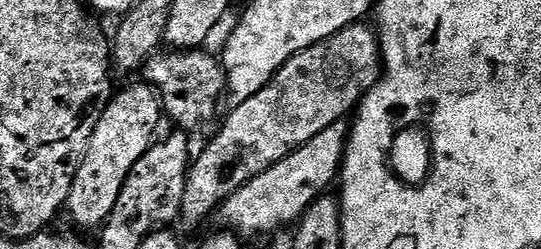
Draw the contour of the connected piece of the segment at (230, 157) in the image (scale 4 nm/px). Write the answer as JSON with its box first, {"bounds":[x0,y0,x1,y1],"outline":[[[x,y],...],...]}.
{"bounds":[179,21,383,230],"outline":[[[363,21],[354,23],[352,27],[333,33],[333,37],[297,53],[269,80],[265,89],[253,93],[249,101],[241,101],[230,108],[231,116],[223,128],[208,141],[207,148],[200,155],[198,152],[194,156],[188,168],[179,210],[179,223],[185,230],[197,230],[206,221],[207,214],[211,210],[212,214],[238,187],[244,187],[250,179],[265,173],[265,169],[277,165],[277,161],[289,157],[299,147],[304,147],[310,139],[317,137],[317,133],[321,133],[321,129],[329,129],[329,125],[346,120],[362,103],[363,96],[379,84],[383,74],[381,44],[376,28],[365,24]]]}

